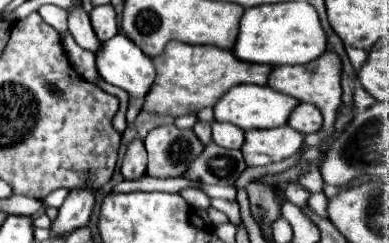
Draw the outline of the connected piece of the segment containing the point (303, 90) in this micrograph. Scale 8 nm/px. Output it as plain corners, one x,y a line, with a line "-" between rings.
323,52
317,60
313,60
311,64
305,64
305,66
275,66
269,74
269,82
267,86
281,92
281,94
287,94
287,96
293,96
295,100
301,100
301,102
309,102
313,106
317,106
323,114
323,130
317,132
315,136
307,136
305,138
305,144
307,144
307,152
301,160
311,160
315,162
321,152
317,150
317,146
321,144
321,140
329,138
333,134
333,120
335,120
335,114
337,114
337,108
341,104
341,60
333,54
333,52

